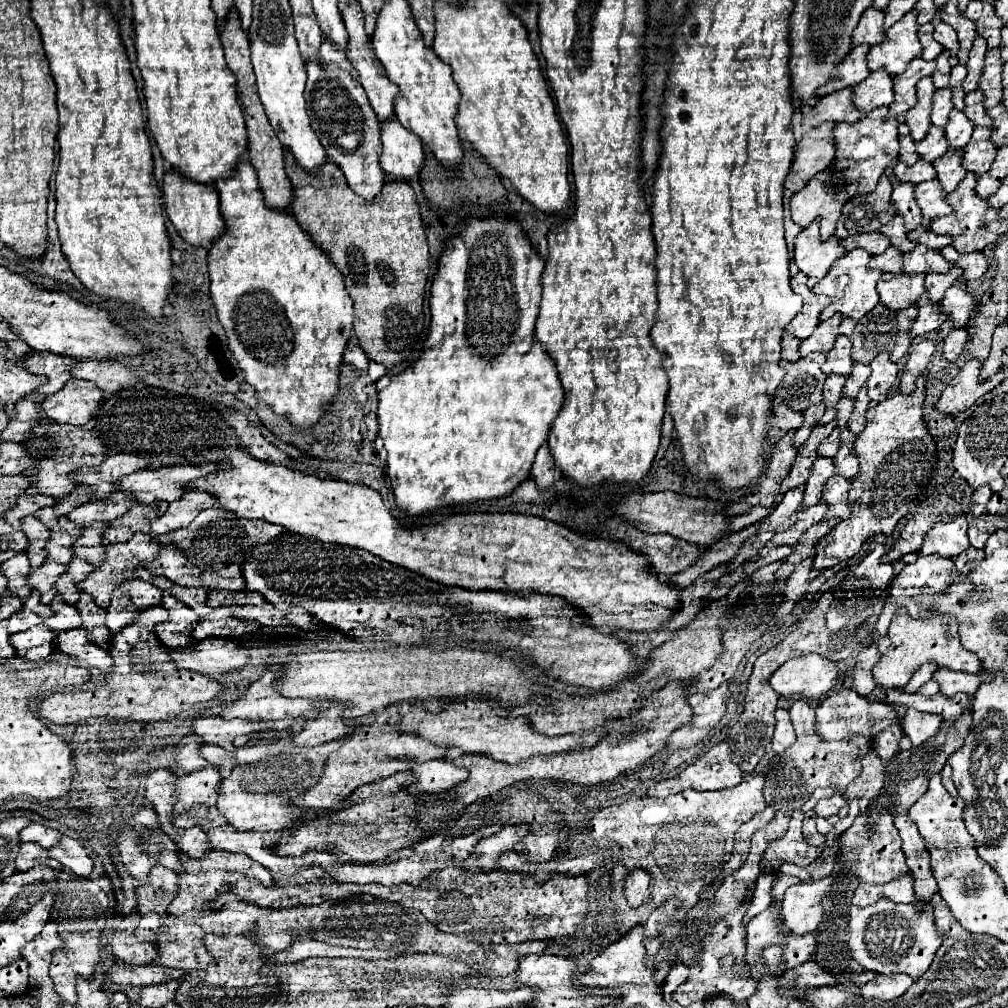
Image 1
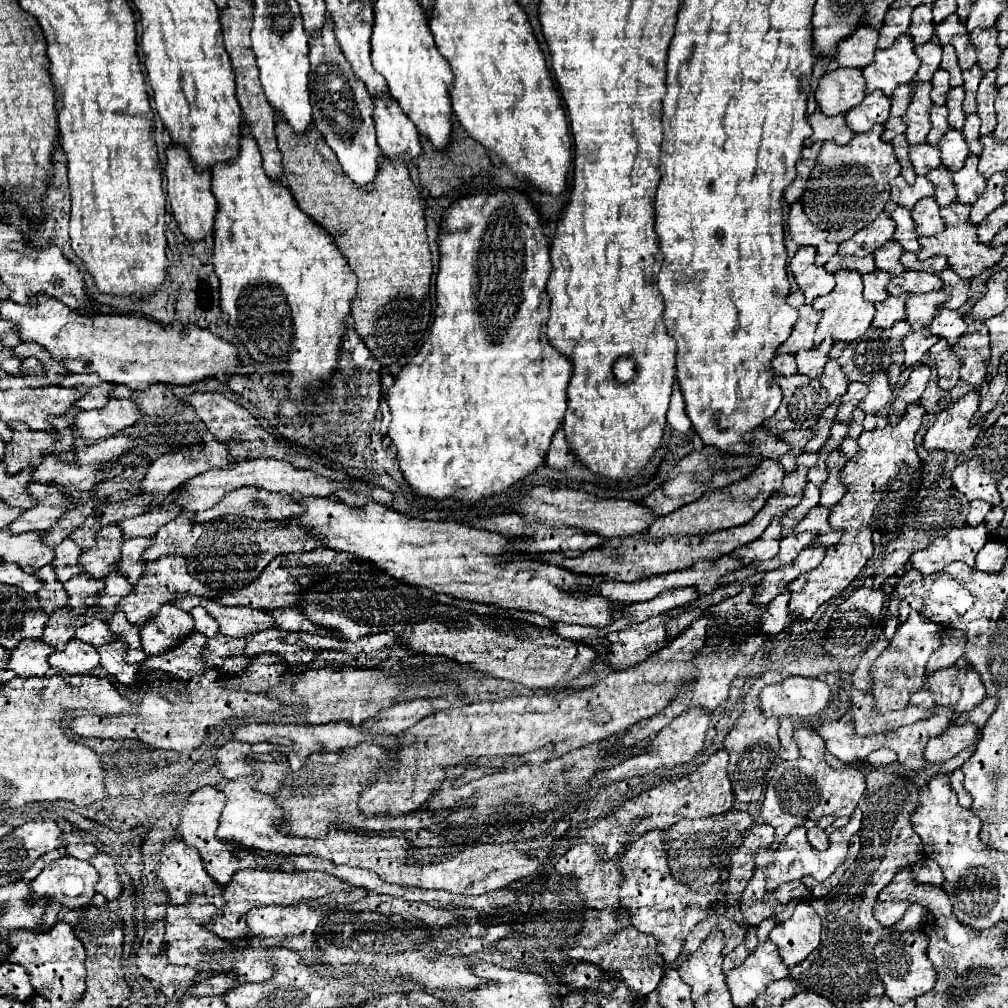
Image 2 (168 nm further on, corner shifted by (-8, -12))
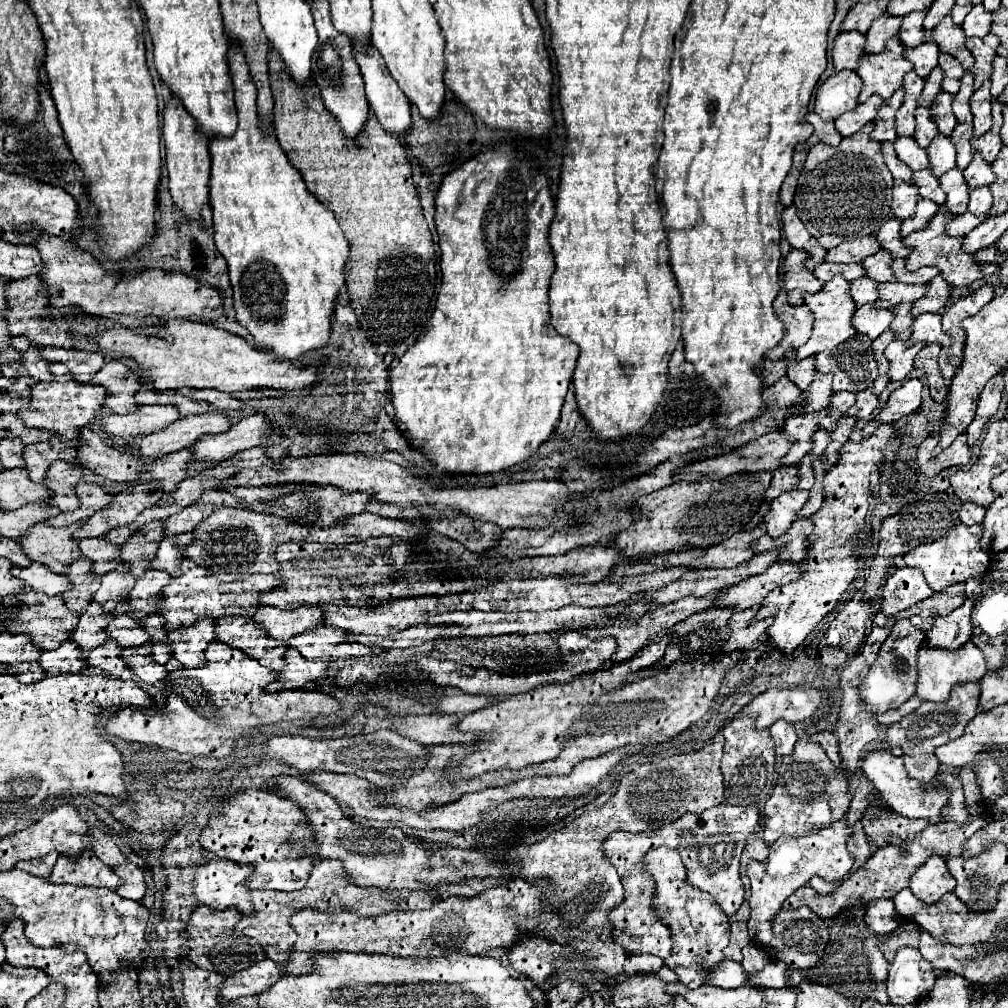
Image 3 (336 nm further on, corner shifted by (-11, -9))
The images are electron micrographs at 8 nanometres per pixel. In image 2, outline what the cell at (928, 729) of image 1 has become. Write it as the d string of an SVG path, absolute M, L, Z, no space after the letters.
M963 723L963 725L953 725L949 727L943 735L929 739L927 749L925 749L925 759L933 765L943 763L963 749L975 745L979 737L979 729L973 723Z

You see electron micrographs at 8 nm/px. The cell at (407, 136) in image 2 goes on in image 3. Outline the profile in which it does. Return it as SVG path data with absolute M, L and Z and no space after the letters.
M354 46L356 52L356 62L362 70L364 76L364 84L366 84L366 98L370 102L370 108L374 110L378 122L382 124L382 128L394 136L404 136L410 126L412 126L412 114L410 114L410 100L406 98L406 94L398 88L398 84L394 82L394 78L390 76L390 72L386 70L386 64L382 60L382 56L370 46L368 52L362 52L360 46Z

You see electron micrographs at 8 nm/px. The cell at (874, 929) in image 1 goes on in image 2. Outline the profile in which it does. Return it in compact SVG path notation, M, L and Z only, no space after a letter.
M923 931L889 935L875 947L875 957L877 957L877 973L885 983L885 995L893 1003L901 1005L933 989L937 973L931 967L931 961L927 959L927 935Z

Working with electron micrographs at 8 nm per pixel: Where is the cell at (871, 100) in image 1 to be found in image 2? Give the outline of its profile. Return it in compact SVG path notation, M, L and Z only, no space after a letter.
M873 91L863 99L861 105L845 113L847 127L853 129L855 133L865 133L875 123L885 123L889 117L889 109L891 109L891 101L881 91Z

